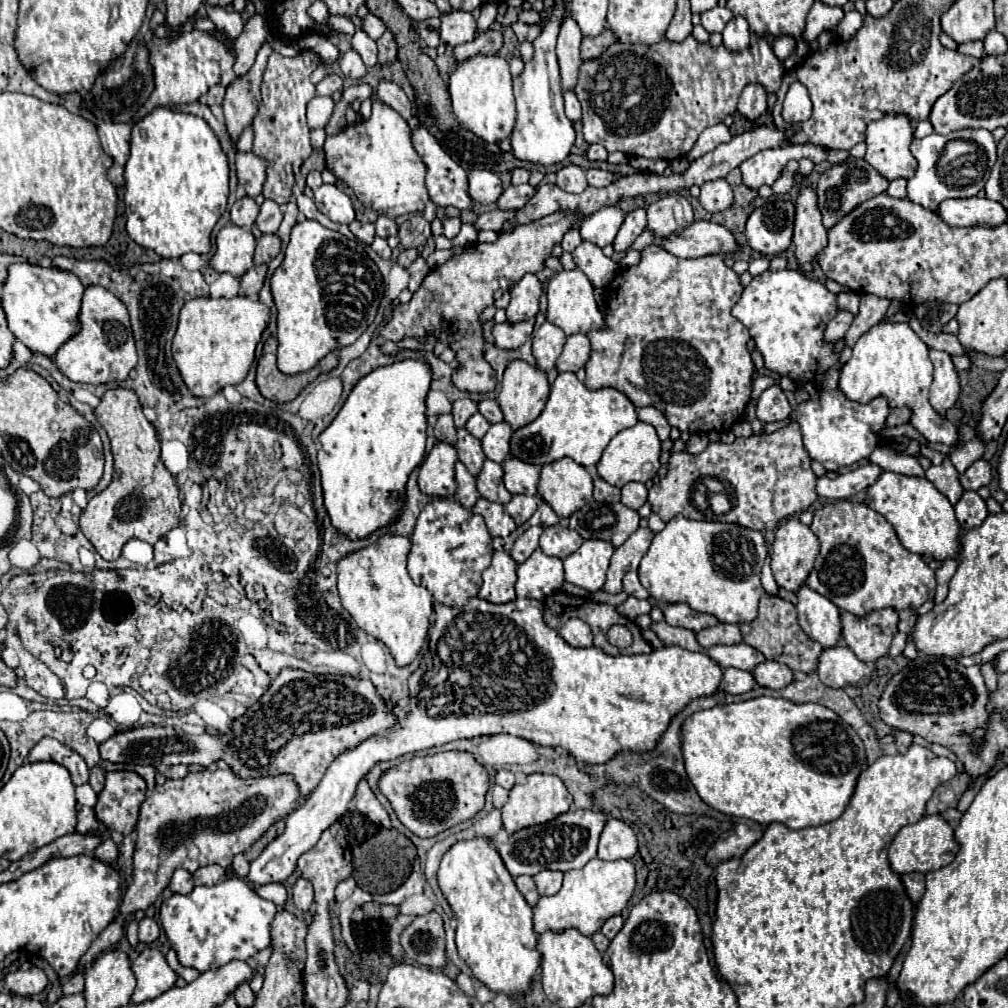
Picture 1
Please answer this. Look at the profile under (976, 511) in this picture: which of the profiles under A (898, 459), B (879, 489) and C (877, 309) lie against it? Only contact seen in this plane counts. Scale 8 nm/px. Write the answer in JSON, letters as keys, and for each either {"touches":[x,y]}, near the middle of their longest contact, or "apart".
{"A":"apart","B":{"touches":[957,519]},"C":"apart"}

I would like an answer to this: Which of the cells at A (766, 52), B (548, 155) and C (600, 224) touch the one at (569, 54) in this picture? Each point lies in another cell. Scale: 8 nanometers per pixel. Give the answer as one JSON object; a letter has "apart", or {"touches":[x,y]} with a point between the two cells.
{"A":{"touches":[577,75]},"B":{"touches":[556,54]},"C":"apart"}

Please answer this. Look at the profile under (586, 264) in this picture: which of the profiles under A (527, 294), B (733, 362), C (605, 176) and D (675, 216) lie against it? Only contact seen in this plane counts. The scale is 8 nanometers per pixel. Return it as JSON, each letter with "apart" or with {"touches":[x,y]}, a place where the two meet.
{"A":"apart","B":{"touches":[612,279]},"C":"apart","D":"apart"}

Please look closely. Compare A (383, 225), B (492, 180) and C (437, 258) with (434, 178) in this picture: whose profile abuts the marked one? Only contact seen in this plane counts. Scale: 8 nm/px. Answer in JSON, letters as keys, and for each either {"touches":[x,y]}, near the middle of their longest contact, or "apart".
{"A":"apart","B":{"touches":[467,187]},"C":"apart"}

